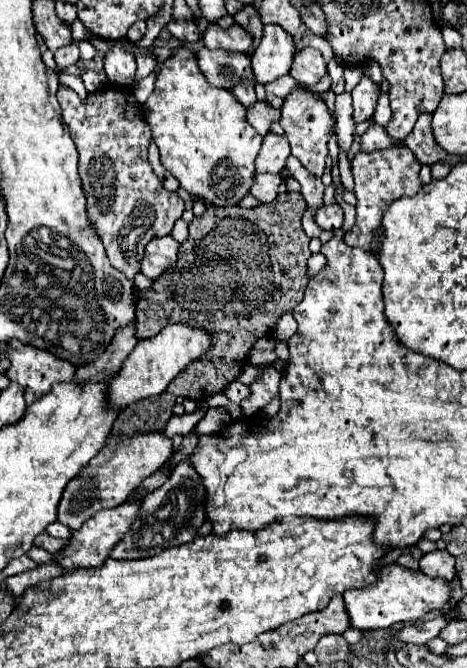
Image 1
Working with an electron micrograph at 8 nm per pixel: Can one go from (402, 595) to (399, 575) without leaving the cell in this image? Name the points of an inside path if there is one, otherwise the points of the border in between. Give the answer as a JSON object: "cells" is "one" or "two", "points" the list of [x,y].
{"cells":"one","points":[[394,585]]}

